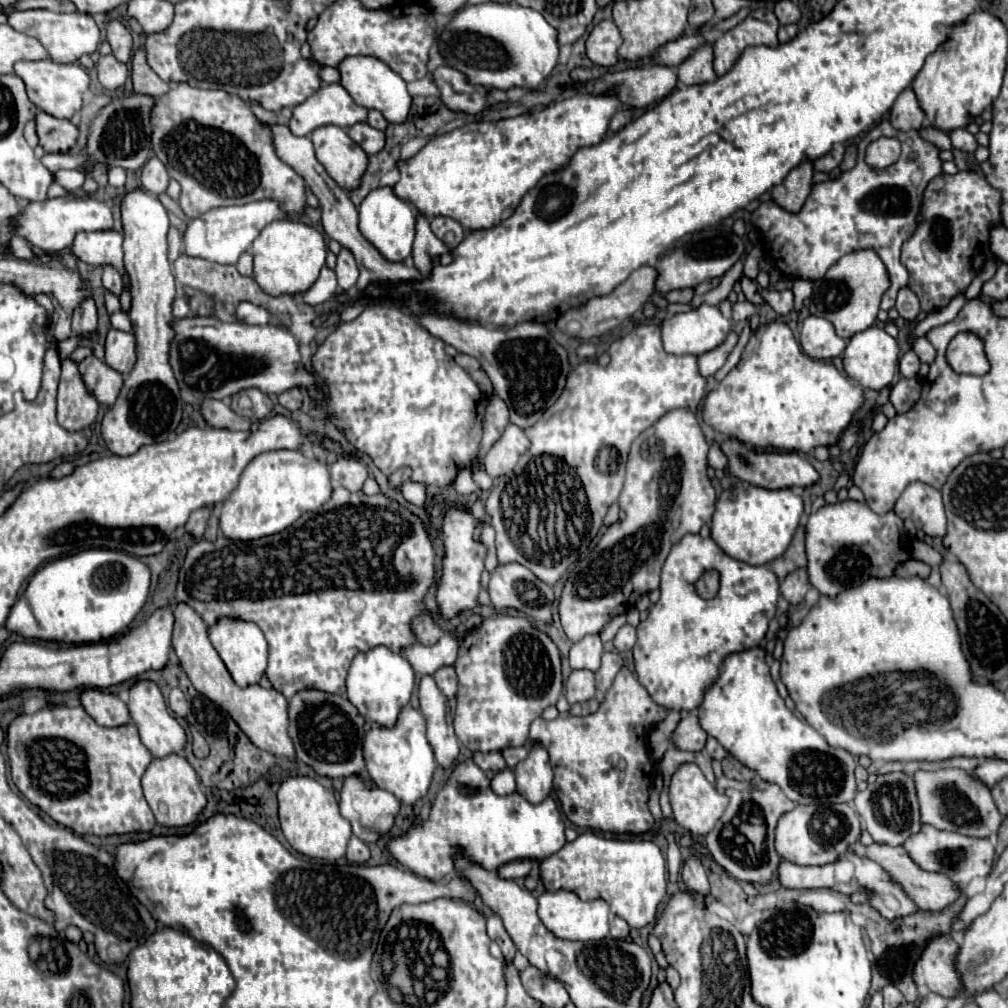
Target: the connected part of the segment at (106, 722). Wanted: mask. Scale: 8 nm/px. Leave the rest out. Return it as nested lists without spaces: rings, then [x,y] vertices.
[[[85,690],[81,694],[81,704],[99,726],[117,728],[117,726],[125,726],[131,722],[125,702],[121,702],[117,696],[109,692]]]

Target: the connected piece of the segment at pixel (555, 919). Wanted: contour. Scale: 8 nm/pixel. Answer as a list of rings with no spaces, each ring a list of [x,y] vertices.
[[[543,892],[539,896],[539,916],[543,924],[559,938],[567,940],[603,940],[609,934],[609,904],[605,900],[583,902],[575,892]]]

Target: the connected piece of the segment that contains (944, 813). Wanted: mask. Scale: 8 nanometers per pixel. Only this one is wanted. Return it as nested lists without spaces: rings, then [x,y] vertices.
[[[937,770],[937,772],[917,772],[915,774],[917,798],[921,804],[921,822],[931,824],[941,830],[961,832],[965,836],[987,838],[999,830],[1003,816],[999,814],[989,788],[973,780],[965,770]]]

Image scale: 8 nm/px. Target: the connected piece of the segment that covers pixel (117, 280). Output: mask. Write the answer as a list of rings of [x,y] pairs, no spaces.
[[[105,266],[103,268],[103,286],[107,290],[111,290],[115,296],[121,294],[123,290],[123,280],[121,280],[121,274],[113,268],[113,266]]]

